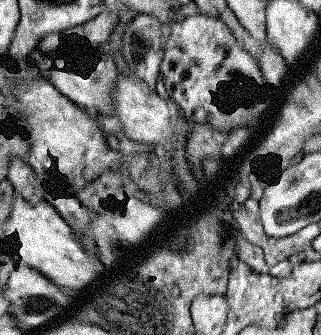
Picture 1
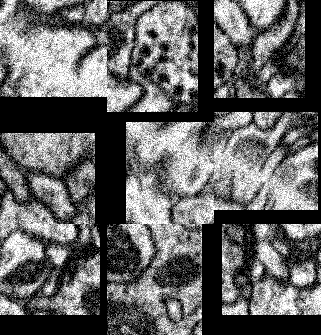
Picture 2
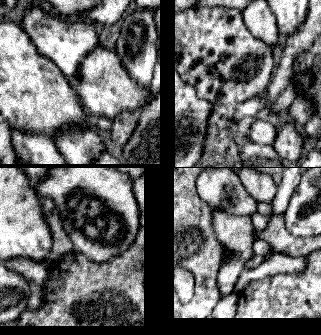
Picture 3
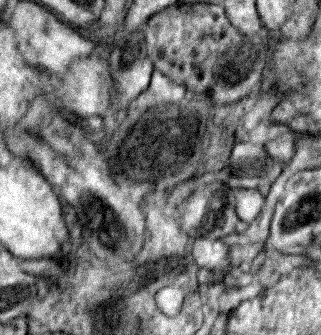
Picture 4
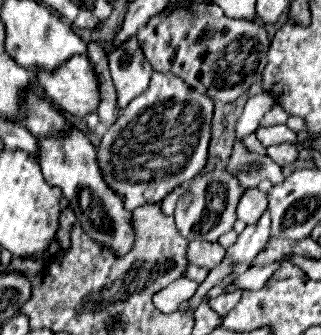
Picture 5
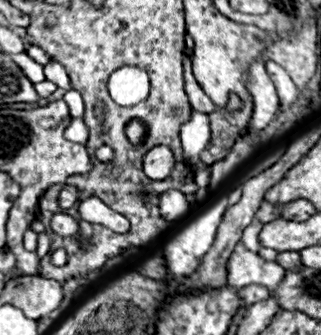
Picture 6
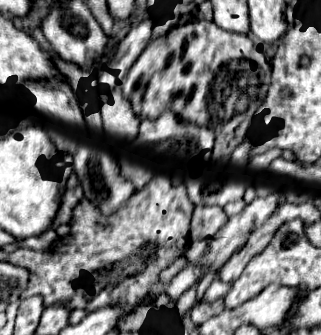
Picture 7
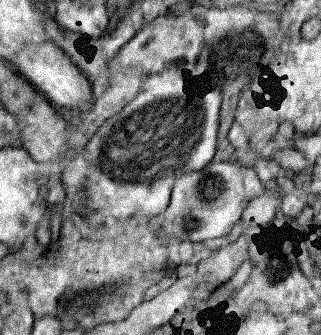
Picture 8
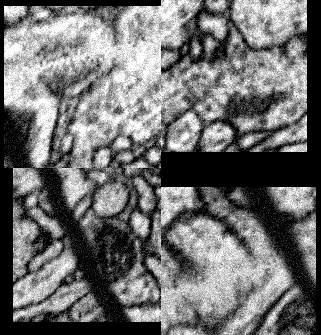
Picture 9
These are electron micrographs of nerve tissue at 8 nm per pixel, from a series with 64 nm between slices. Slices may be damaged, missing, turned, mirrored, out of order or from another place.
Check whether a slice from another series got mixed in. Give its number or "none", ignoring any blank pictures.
6

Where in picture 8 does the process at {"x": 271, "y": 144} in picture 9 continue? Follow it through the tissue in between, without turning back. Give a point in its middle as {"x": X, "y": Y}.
{"x": 217, "y": 269}

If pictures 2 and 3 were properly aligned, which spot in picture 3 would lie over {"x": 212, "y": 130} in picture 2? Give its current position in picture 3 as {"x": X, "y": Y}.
{"x": 202, "y": 117}

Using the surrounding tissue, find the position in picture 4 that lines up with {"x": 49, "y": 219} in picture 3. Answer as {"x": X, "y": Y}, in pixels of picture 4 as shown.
{"x": 71, "y": 223}

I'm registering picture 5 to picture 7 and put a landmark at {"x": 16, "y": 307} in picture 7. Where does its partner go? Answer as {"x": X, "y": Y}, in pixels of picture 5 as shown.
{"x": 5, "y": 322}

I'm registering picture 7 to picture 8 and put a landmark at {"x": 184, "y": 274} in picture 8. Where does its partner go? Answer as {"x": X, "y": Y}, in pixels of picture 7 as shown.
{"x": 192, "y": 252}

